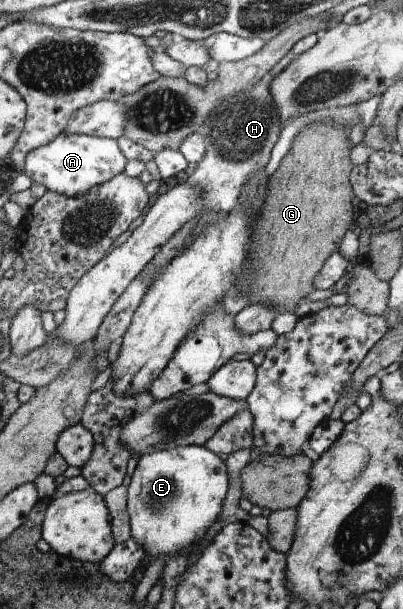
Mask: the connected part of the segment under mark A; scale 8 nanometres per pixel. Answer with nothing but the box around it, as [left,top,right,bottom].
[22,130,128,197]

